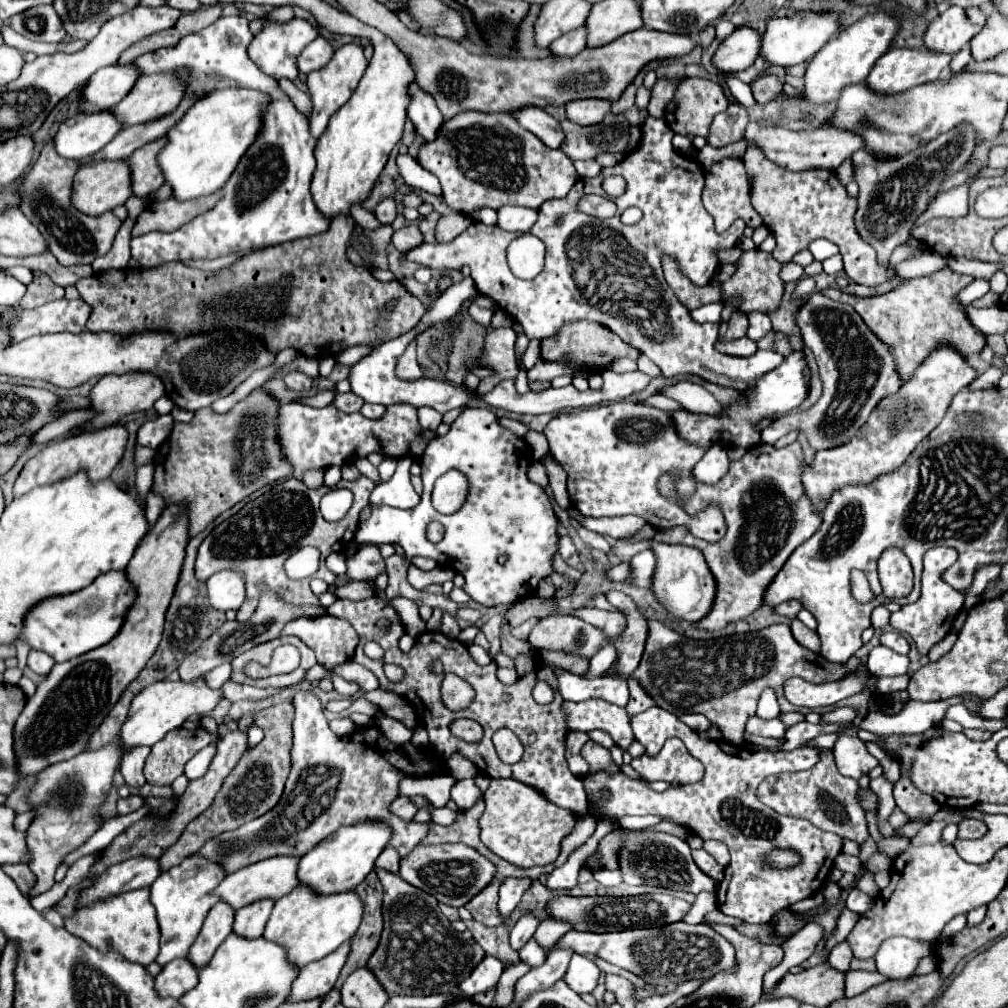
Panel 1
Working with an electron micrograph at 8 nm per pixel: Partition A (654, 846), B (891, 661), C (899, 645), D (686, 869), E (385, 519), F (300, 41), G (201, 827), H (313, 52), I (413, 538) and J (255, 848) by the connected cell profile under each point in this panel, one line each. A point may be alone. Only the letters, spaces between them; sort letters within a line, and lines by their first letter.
A D
B
C
E I
F
G
H
J

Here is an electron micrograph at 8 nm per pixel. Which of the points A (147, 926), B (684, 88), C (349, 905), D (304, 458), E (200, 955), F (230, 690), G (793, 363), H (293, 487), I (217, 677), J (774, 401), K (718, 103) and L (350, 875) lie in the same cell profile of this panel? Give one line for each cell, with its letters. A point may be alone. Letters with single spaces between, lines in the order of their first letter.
A
B K
C
D
E
F
G J
H
I
L

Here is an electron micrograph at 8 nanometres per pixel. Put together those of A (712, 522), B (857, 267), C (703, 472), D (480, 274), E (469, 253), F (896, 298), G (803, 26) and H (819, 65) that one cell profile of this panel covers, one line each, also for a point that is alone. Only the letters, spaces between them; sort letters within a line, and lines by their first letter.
A
B
C
D E
F
G
H

